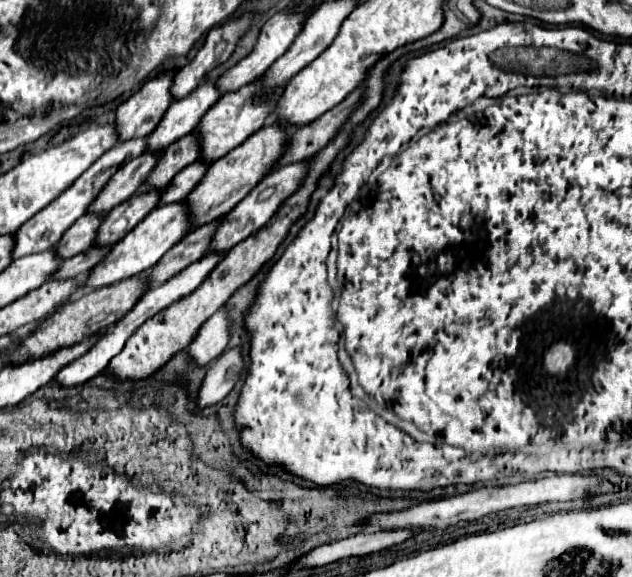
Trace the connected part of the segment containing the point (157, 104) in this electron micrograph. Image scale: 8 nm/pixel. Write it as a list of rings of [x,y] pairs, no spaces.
[[[163,73],[163,75],[147,81],[135,95],[131,95],[131,97],[117,109],[117,113],[115,113],[115,131],[117,131],[119,143],[147,137],[147,135],[157,127],[159,119],[163,117],[163,111],[167,111],[167,107],[171,105],[171,95],[169,95],[171,79],[173,79],[173,73]]]

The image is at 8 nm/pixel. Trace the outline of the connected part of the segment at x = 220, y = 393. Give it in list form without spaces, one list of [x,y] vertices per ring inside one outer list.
[[[241,349],[225,351],[221,357],[213,361],[213,365],[207,369],[207,375],[203,377],[195,405],[199,409],[205,409],[209,405],[219,403],[237,383],[237,379],[243,373],[243,353]]]

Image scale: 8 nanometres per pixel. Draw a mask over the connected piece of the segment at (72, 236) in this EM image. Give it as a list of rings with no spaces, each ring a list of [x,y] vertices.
[[[83,215],[79,217],[61,237],[61,241],[53,247],[55,255],[59,255],[59,259],[69,259],[71,255],[77,255],[79,251],[85,251],[93,245],[95,239],[95,231],[99,227],[99,217],[97,215]]]

